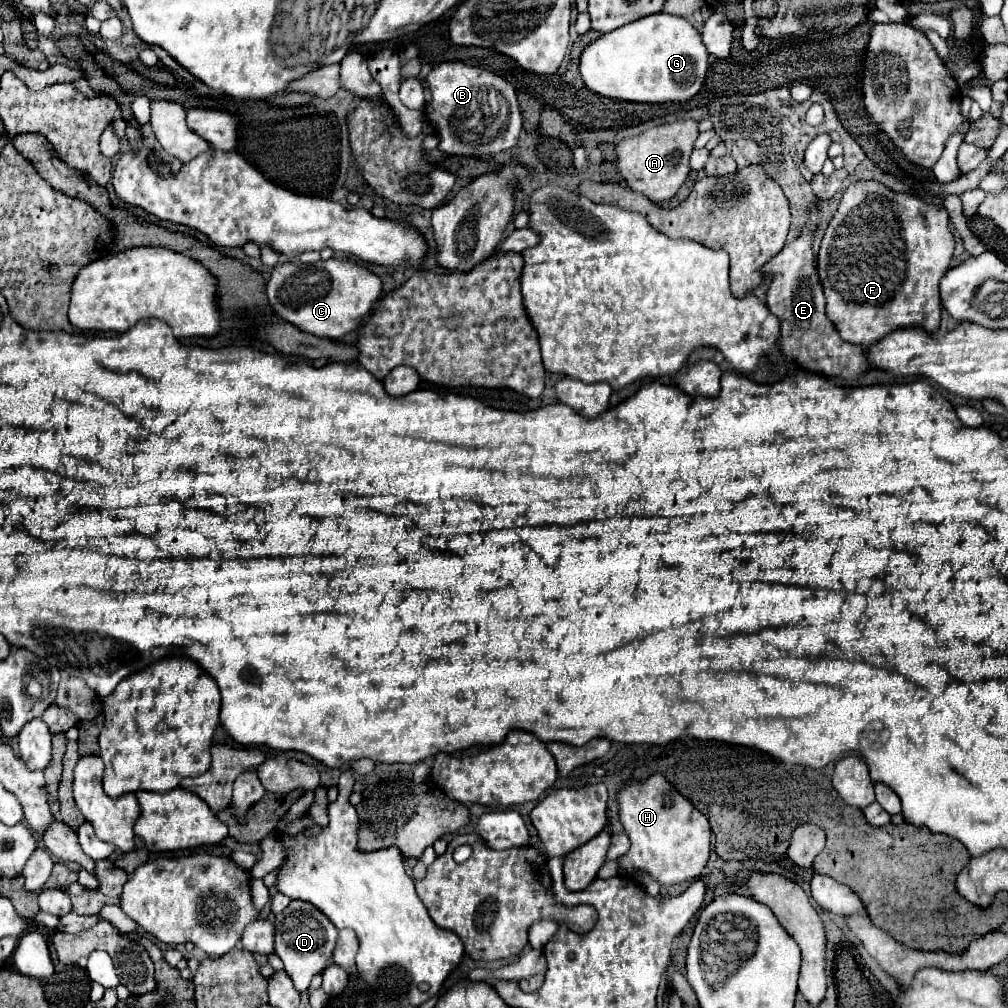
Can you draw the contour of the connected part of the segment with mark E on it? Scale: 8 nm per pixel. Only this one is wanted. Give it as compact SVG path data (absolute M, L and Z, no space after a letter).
M809 210L809 224L805 226L803 234L787 244L765 268L765 274L773 276L773 282L767 290L767 308L779 318L781 322L781 338L779 350L801 370L817 372L829 378L861 378L869 370L869 360L865 356L865 348L847 344L841 340L835 326L825 316L825 296L819 284L817 268L813 264L813 250L811 250L811 234L817 228L819 210Z

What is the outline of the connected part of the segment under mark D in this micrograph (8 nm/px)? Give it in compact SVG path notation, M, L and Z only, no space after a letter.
M291 900L285 912L275 918L275 954L283 960L285 972L299 992L305 992L311 984L311 978L331 964L331 952L335 948L337 932L339 930L327 920L321 910L301 900Z

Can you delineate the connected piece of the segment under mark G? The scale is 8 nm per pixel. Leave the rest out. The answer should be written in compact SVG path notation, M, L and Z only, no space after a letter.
M659 12L591 42L581 52L581 78L591 92L615 100L645 104L685 102L701 90L709 68L707 58L709 54L701 42L701 34L691 22Z

